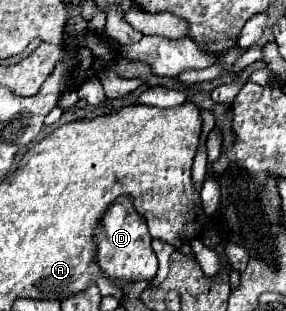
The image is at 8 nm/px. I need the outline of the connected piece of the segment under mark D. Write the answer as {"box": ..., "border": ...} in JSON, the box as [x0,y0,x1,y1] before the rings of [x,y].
{"box":[97,202,157,280],"border":[[[115,202],[101,218],[101,232],[97,242],[97,264],[107,278],[113,280],[151,280],[157,274],[157,256],[151,248],[151,236],[143,216],[135,212],[131,204]]]}

